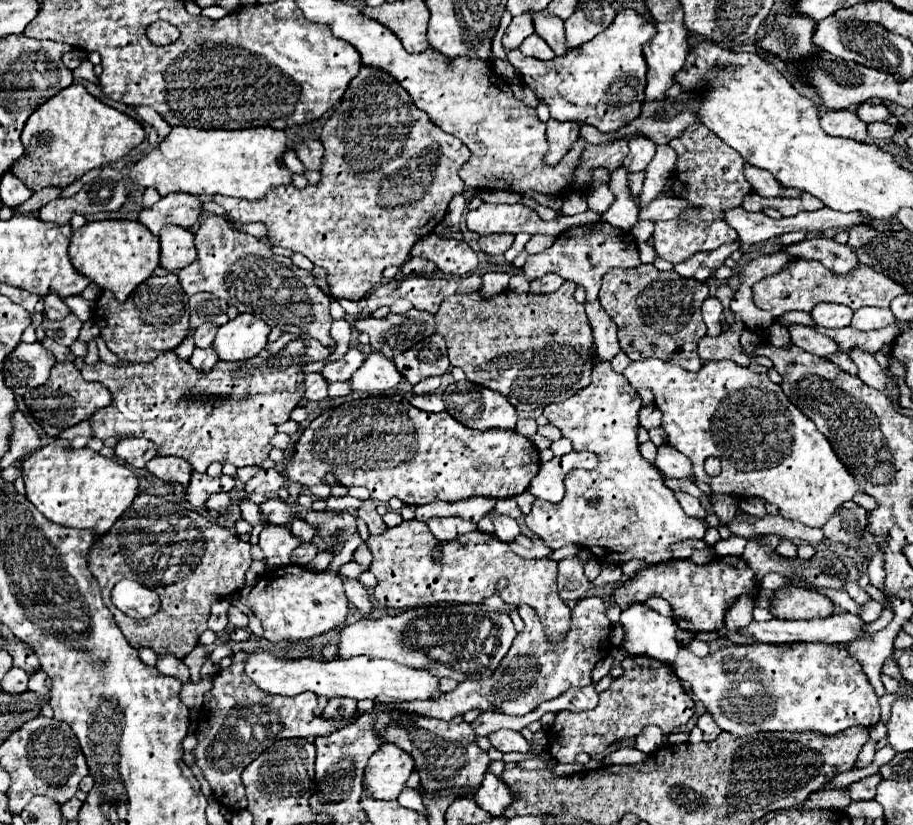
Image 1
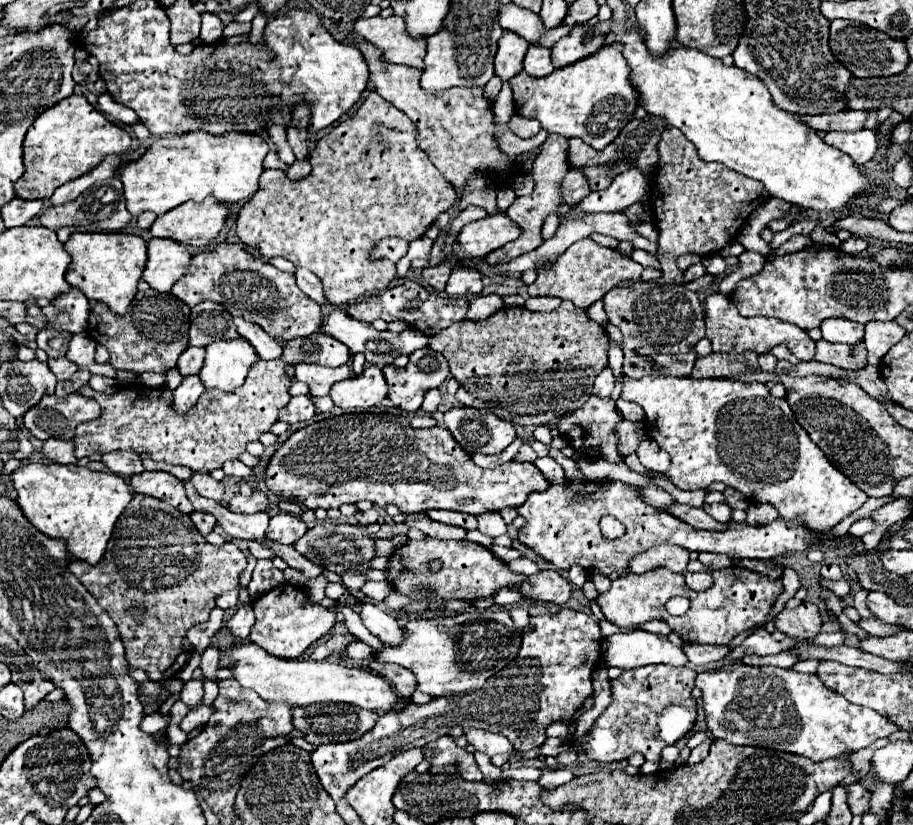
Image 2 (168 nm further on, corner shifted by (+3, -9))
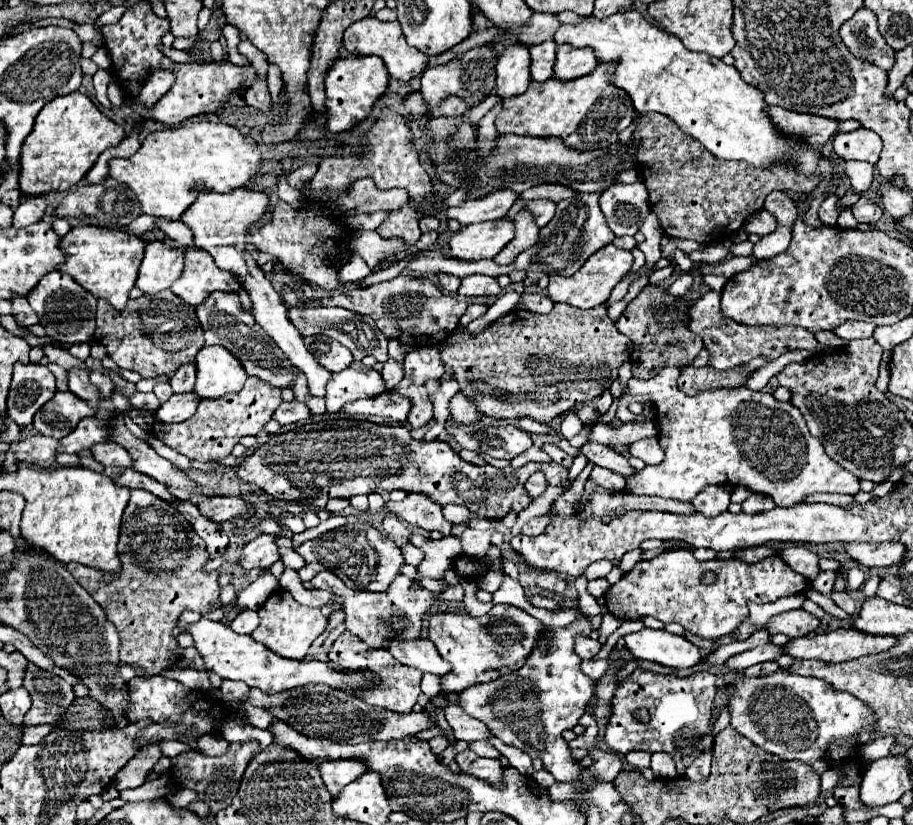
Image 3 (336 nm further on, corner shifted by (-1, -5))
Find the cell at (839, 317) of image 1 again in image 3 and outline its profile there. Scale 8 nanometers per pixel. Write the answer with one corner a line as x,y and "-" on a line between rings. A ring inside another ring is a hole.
846,320
836,332
836,336
844,340
856,340
856,338
870,338
874,332
874,324
870,322
858,322
858,320

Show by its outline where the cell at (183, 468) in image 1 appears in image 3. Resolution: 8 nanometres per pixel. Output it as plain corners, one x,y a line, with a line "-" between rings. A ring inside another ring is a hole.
132,468
124,470
118,478
114,478
114,482
118,486
126,486
126,488
142,488
142,490
148,490
148,492
152,492
154,496
158,496
162,500
174,500
174,496
170,494
170,490
164,484
160,484
158,480
154,480
154,478
146,476
146,474
140,474
140,472
132,470

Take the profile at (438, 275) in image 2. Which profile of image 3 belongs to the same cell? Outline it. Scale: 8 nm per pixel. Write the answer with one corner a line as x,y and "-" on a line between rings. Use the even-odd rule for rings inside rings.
438,274
438,278
440,278
440,286
442,286
444,292
448,292
448,294
454,294
454,292
460,288
460,278
458,278
458,276

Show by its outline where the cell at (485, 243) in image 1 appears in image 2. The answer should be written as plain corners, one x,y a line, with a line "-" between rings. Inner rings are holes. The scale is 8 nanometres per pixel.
550,134
546,138
546,142
542,144
542,152
534,160
534,166
532,166
532,172
530,172
532,178
534,178
534,192
530,196
516,198
514,204
506,211
506,215
520,226
522,236
518,240
514,240
514,244
506,244
506,248
498,248
498,252
490,252
490,256
484,258
488,264
510,262
510,260
522,256
524,252
538,248
538,244
542,244
542,236
540,236
542,222
546,220
546,216
550,212
560,212
562,206
564,206
560,186
562,186
562,176
566,176
566,172
570,168
570,164
566,164
566,144
568,144
568,138
562,138
558,134

